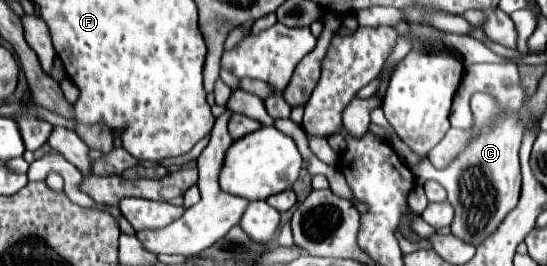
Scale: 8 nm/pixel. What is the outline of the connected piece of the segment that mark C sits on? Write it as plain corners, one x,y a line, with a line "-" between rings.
472,64
466,70
462,86
458,90
490,94
498,104
498,112
466,142
464,150
452,160
448,168
436,170
430,162
420,162
418,166
412,168
412,172
416,176
416,182
436,180
446,188
448,202
456,210
456,218
452,222
454,236
476,246
476,242
480,242
486,234
490,234
490,230
498,226
498,222
502,222
502,218
518,204
520,198
522,176
520,176
518,150
524,134
520,108
526,94
520,82
518,66
494,66
494,64

